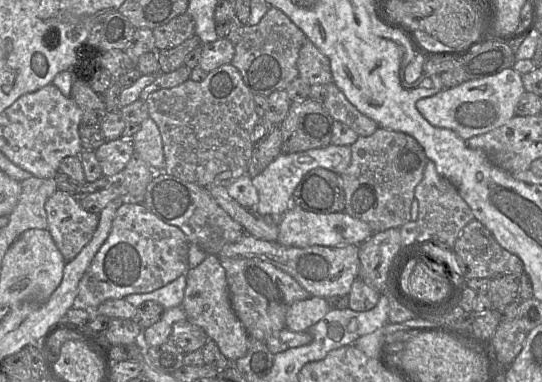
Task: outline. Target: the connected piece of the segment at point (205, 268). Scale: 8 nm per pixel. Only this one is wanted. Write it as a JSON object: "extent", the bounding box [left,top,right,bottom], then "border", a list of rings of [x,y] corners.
{"extent":[181,255,248,363],"border":[[[207,255],[198,266],[187,270],[181,306],[185,311],[186,320],[201,327],[231,363],[246,354],[248,334],[232,308],[226,273],[217,255]]]}

